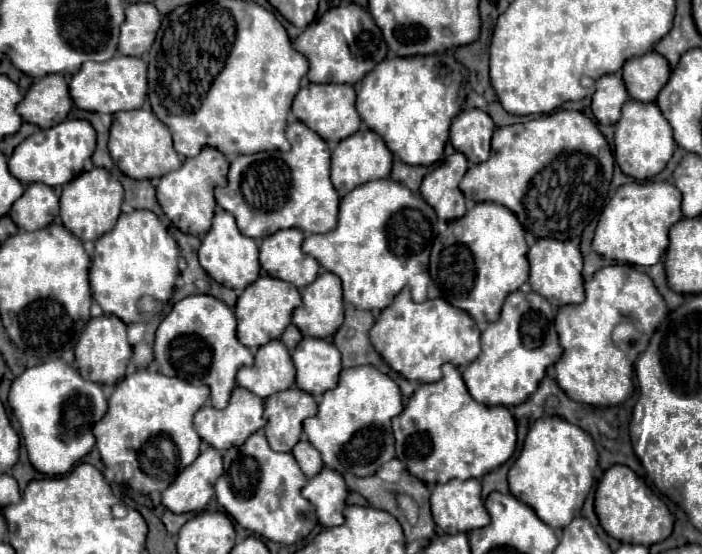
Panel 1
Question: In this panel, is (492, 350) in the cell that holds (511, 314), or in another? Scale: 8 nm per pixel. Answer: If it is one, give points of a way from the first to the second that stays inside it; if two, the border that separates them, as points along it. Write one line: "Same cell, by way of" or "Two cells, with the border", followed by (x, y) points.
Same cell, by way of (509, 341)

